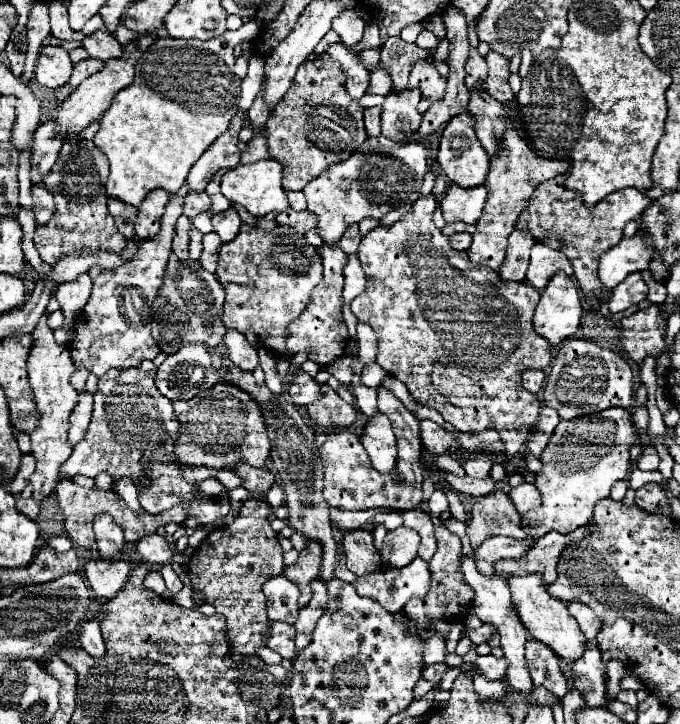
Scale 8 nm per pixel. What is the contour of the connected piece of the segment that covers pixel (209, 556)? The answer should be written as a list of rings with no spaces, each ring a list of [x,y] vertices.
[[[254,498],[242,504],[240,516],[232,524],[212,530],[190,556],[188,578],[192,590],[200,592],[216,612],[226,616],[226,636],[234,652],[256,654],[256,650],[264,646],[262,632],[268,628],[268,614],[260,588],[264,580],[278,576],[282,568],[282,548],[268,522],[268,504]]]

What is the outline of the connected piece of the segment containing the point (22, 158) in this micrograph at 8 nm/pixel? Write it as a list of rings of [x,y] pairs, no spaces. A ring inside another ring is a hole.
[[[27,149],[25,151],[21,151],[19,155],[19,206],[32,210],[34,203],[31,196],[30,168],[31,158],[29,150]]]

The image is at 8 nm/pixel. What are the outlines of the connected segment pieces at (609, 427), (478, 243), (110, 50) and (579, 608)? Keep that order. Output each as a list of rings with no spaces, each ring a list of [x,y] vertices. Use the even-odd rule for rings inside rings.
[[[608,408],[600,414],[580,416],[576,420],[562,420],[548,446],[540,454],[542,470],[536,472],[534,486],[542,502],[538,508],[522,514],[520,526],[528,536],[540,538],[550,530],[570,532],[586,526],[592,520],[594,504],[610,496],[610,488],[618,480],[628,480],[630,474],[630,446],[636,440],[634,422],[626,408]]]
[[[506,116],[506,118],[508,118],[508,128],[504,134],[504,148],[500,148],[500,156],[496,156],[496,160],[490,162],[490,172],[484,182],[484,186],[488,188],[488,198],[486,198],[480,220],[476,222],[476,232],[472,234],[472,244],[466,250],[468,258],[474,264],[480,264],[480,266],[486,266],[492,270],[500,268],[500,264],[504,260],[504,252],[506,252],[506,240],[514,230],[516,216],[520,216],[528,198],[536,190],[536,186],[542,184],[544,180],[564,174],[568,170],[568,162],[564,162],[564,160],[540,158],[532,150],[532,146],[526,142],[526,138],[522,138],[522,134],[516,126],[516,118],[514,116]]]
[[[98,30],[96,34],[84,38],[84,48],[86,48],[86,52],[92,58],[98,58],[102,62],[106,62],[110,58],[120,58],[122,56],[122,46],[106,30]]]
[[[580,602],[570,604],[570,614],[578,622],[578,626],[586,634],[586,638],[596,638],[598,632],[602,630],[602,620],[586,604],[580,604]]]

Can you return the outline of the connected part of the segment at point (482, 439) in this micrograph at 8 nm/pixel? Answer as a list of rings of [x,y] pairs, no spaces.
[[[492,428],[478,434],[452,432],[448,452],[460,462],[460,466],[472,478],[486,478],[490,476],[494,464],[508,464],[504,442]]]

